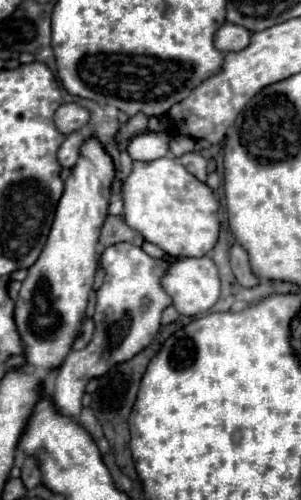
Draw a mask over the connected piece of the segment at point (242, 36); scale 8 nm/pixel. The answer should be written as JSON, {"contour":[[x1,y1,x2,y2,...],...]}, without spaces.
{"contour":[[224,24,214,38,214,46,220,52,240,52,242,48,246,48,250,44,250,32,246,32,246,28,238,26,238,24]]}

